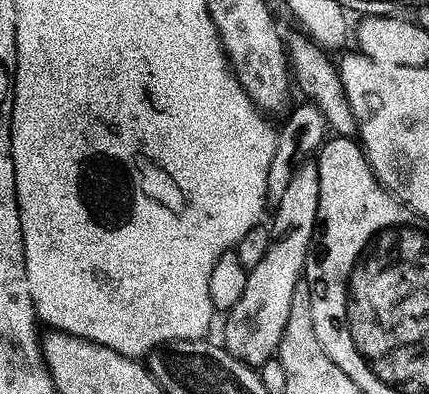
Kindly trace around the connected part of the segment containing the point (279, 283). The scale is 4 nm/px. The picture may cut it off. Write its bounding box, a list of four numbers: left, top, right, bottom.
[220,162,320,370]

